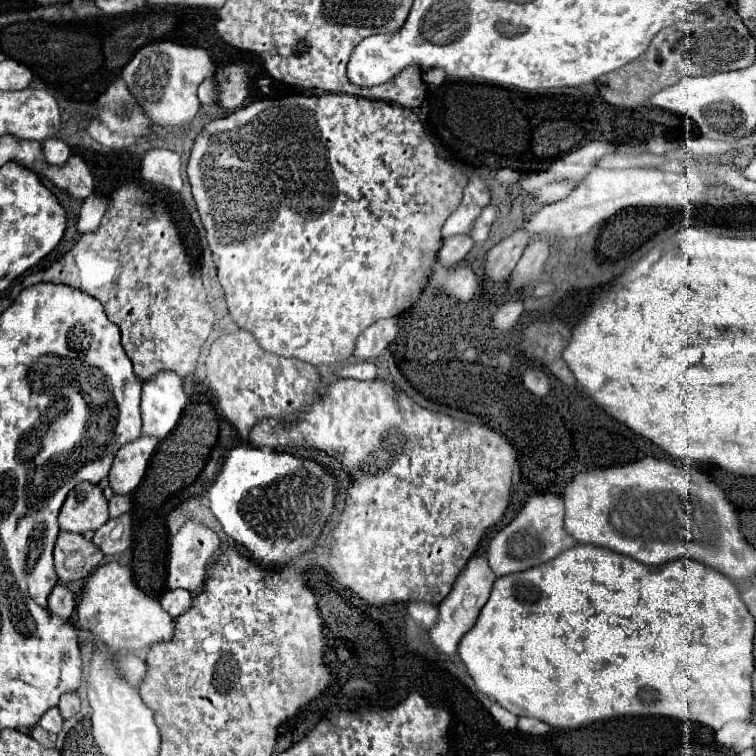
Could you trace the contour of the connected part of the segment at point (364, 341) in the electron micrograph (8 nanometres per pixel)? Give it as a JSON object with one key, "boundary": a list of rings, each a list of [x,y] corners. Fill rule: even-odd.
{"boundary":[[[401,317],[379,319],[377,323],[373,323],[357,337],[355,357],[361,357],[361,359],[377,357],[395,339],[395,335],[399,333],[399,325],[401,325]]]}

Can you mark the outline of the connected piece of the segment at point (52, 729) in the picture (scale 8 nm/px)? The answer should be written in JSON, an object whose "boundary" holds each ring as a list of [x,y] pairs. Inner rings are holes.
{"boundary":[[[59,707],[49,709],[49,711],[45,713],[45,717],[41,717],[39,725],[41,725],[43,729],[47,729],[49,733],[59,733],[59,731],[61,731],[61,725],[63,725],[63,717],[61,717],[61,713],[59,713]]]}

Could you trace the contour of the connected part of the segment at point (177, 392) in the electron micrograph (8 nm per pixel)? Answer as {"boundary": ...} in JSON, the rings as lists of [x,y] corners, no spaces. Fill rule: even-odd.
{"boundary":[[[171,371],[155,373],[155,377],[143,381],[141,433],[147,437],[163,439],[177,425],[187,403],[189,397],[183,391],[183,377]]]}

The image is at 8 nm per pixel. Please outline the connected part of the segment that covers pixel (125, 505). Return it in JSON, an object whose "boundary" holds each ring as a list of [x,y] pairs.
{"boundary":[[[113,495],[113,497],[109,499],[109,517],[111,517],[111,519],[127,513],[129,509],[131,509],[131,497]]]}

